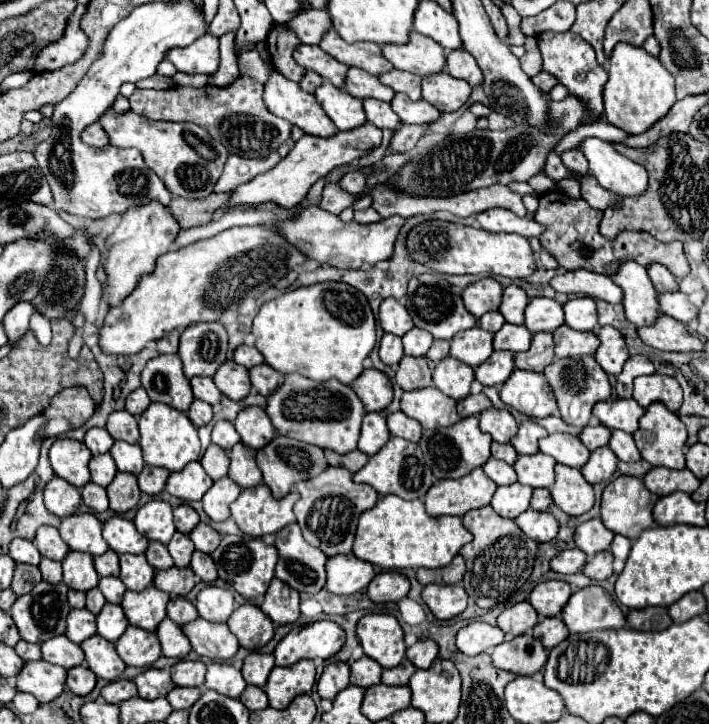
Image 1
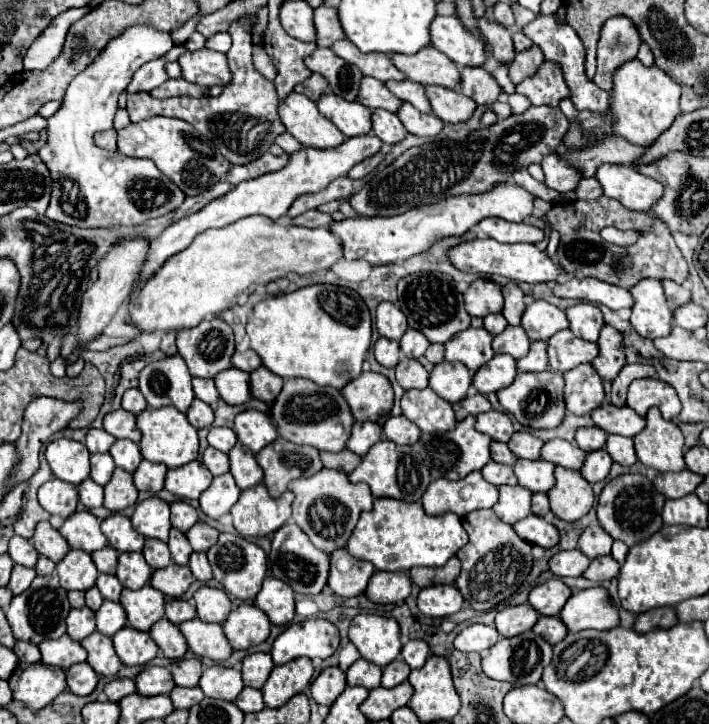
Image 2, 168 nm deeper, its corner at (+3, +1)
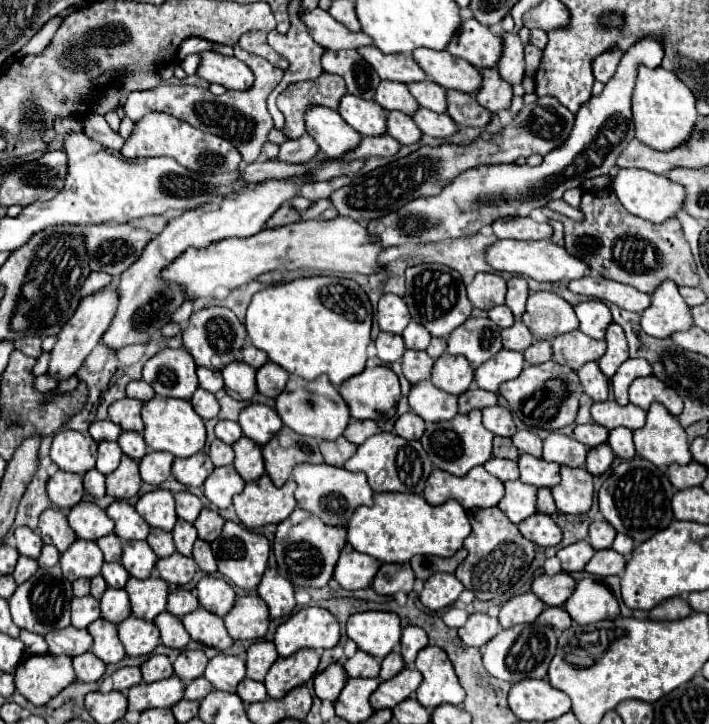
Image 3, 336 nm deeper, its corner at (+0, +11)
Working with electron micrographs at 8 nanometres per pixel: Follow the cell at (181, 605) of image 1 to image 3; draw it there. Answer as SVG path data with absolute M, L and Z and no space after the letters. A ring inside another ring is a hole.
M185 588L171 590L169 602L167 602L167 610L171 614L181 618L181 616L185 616L185 614L197 610L197 608L199 608L199 600L197 600L197 596L191 590L185 590Z

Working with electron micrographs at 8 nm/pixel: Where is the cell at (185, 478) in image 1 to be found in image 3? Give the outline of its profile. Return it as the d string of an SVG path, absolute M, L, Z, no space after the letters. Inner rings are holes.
M197 452L189 458L173 460L173 476L185 486L201 486L213 470L215 466L205 452Z

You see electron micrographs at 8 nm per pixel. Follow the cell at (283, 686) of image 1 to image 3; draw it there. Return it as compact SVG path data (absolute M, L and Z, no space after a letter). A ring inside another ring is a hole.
M303 648L289 658L279 658L267 672L267 692L271 698L283 698L289 690L303 686L319 668L319 654Z

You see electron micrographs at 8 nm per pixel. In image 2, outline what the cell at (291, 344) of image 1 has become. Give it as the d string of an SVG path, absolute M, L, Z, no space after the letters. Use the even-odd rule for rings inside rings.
M314 284L290 294L266 298L258 302L248 320L246 332L250 336L250 348L262 358L262 364L282 378L308 378L318 386L344 388L350 380L362 374L362 362L370 348L372 334L370 312L356 292L348 292L330 284Z

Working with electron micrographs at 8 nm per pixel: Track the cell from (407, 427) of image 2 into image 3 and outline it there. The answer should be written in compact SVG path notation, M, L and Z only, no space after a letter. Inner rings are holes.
M413 412L399 416L399 420L395 422L397 436L403 436L407 440L419 440L423 436L423 430L425 430L425 422Z

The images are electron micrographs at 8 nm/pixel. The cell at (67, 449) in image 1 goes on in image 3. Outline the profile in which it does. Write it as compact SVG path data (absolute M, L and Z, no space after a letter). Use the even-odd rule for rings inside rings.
M61 430L53 438L51 460L67 472L85 474L95 466L97 442L89 434L77 430Z

